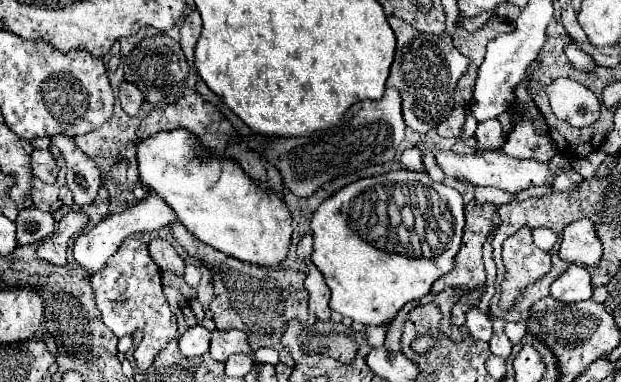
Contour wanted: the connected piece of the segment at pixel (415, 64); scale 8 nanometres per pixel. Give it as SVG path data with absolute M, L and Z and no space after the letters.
M388 17L390 27L396 33L396 57L390 69L388 87L394 87L400 91L402 97L402 115L406 125L424 135L432 129L436 129L454 109L454 87L458 79L468 71L470 59L464 57L454 45L450 33L442 35L430 35L414 29L412 25L406 25L406 21L398 17Z

